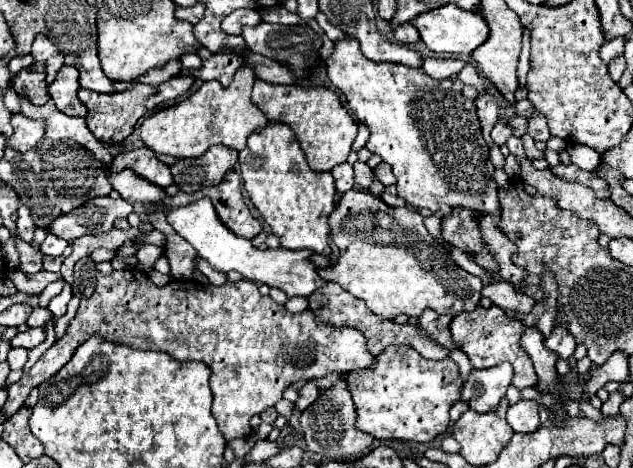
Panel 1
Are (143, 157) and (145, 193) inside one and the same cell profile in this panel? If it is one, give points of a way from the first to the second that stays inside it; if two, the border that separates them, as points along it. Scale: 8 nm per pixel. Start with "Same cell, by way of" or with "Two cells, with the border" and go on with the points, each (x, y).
Two cells, with the border (107, 171), (117, 174), (121, 171), (129, 170), (135, 174), (135, 177), (147, 180), (147, 183), (164, 189)

